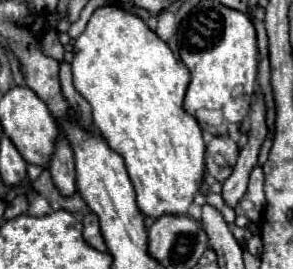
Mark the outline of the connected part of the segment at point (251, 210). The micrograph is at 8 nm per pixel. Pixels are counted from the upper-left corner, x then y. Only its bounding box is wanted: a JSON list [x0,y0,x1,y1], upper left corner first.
[235,167,265,223]

